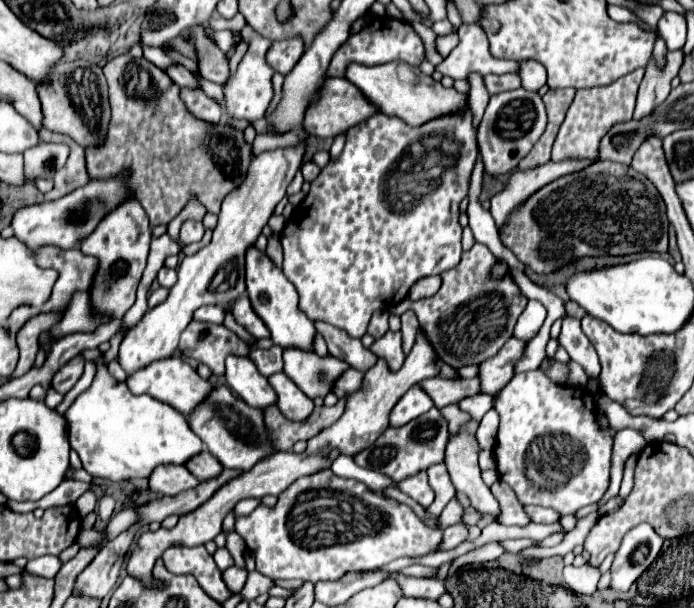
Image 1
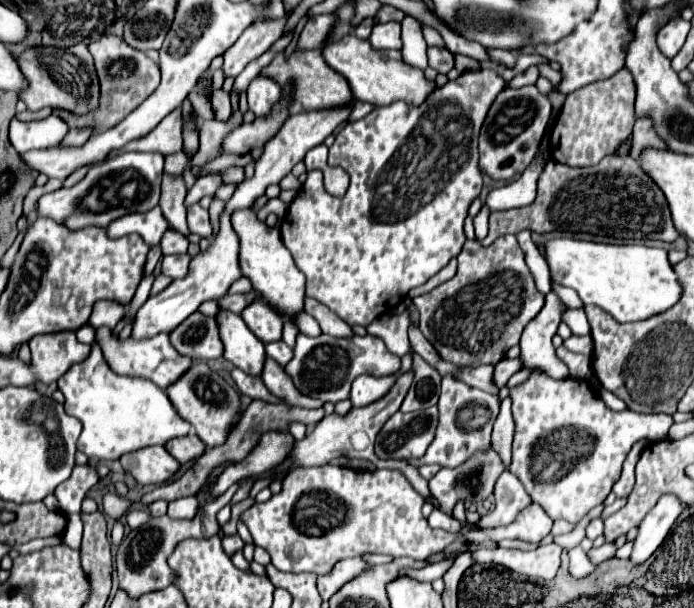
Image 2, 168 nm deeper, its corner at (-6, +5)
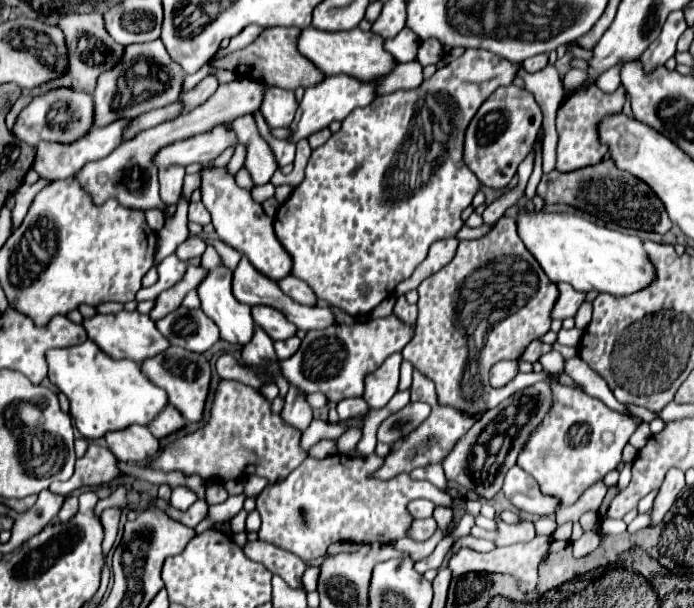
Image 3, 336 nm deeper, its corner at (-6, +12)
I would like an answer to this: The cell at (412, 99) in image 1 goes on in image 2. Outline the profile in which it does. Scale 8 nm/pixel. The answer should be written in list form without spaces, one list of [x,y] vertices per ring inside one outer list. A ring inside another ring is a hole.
[[[346,35],[340,41],[328,43],[322,49],[322,57],[336,73],[344,75],[356,101],[368,101],[374,105],[406,101],[412,105],[420,105],[436,87],[434,81],[424,79],[424,73],[420,69],[406,65],[400,57],[400,51],[374,51],[370,43],[358,39],[356,35]]]

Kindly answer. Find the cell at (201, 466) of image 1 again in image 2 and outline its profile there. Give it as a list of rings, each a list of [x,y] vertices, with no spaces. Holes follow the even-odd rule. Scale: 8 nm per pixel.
[[[196,433],[184,435],[184,439],[172,439],[170,443],[164,445],[164,449],[178,459],[178,463],[188,463],[190,459],[196,459],[204,453],[204,443],[198,439]]]

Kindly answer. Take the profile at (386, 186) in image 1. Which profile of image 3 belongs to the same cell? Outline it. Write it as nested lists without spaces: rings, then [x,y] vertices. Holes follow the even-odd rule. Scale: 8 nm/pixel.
[[[466,50],[418,88],[376,96],[366,108],[354,110],[342,128],[312,152],[302,184],[276,212],[274,230],[294,260],[292,274],[304,280],[318,300],[340,306],[352,316],[368,316],[398,282],[412,276],[434,242],[456,238],[464,226],[460,214],[480,190],[478,178],[464,164],[466,128],[498,86],[512,84],[516,70],[516,64],[488,50]]]

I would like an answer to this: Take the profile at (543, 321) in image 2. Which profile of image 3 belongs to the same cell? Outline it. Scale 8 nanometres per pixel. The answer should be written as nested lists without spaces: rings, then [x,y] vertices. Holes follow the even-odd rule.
[[[558,284],[558,292],[560,292],[560,296],[558,296],[558,300],[552,308],[550,318],[552,320],[564,320],[568,316],[574,316],[576,310],[580,308],[580,304],[584,302],[586,294],[584,292],[574,292],[574,288],[570,288],[568,284]]]

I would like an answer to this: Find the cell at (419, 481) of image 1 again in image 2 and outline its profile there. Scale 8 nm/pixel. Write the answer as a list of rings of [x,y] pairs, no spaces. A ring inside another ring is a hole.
[[[490,445],[490,451],[478,451],[478,455],[474,455],[474,459],[466,459],[466,463],[462,463],[462,467],[454,467],[454,469],[442,467],[430,479],[430,491],[432,491],[434,499],[438,499],[440,511],[450,517],[452,509],[458,501],[484,501],[484,499],[488,499],[494,491],[494,483],[496,483],[498,475],[502,475],[504,469],[506,467],[504,467],[498,451],[494,451],[494,447]]]

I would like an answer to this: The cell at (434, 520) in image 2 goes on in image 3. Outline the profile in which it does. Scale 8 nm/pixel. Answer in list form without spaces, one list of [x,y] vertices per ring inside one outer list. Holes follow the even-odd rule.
[[[426,518],[426,520],[414,520],[412,528],[410,528],[410,536],[414,540],[426,540],[434,534],[436,530],[436,520],[434,518]]]

